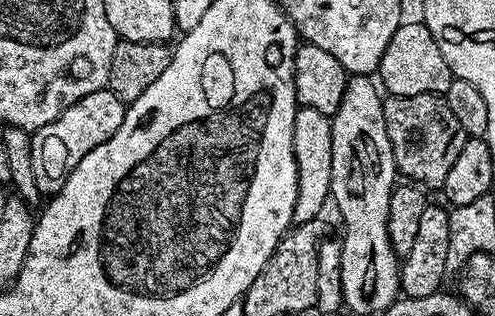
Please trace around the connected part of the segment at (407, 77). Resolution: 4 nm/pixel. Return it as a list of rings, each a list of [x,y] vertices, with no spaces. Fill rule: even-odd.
[[[406,19],[400,27],[396,27],[396,35],[392,35],[388,48],[384,50],[384,59],[380,59],[376,77],[381,88],[392,97],[429,93],[444,95],[456,80],[448,67],[448,59],[444,59],[444,54],[440,51],[440,43],[432,39],[432,31],[428,31],[425,20],[422,19]]]

